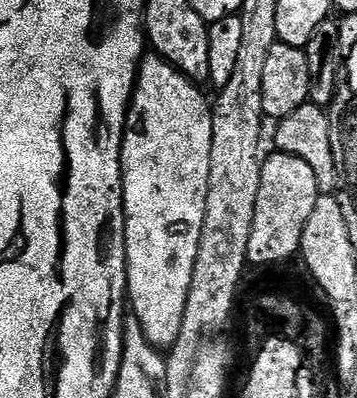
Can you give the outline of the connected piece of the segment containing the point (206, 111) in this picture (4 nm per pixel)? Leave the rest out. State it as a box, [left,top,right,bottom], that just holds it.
[123,52,213,348]

